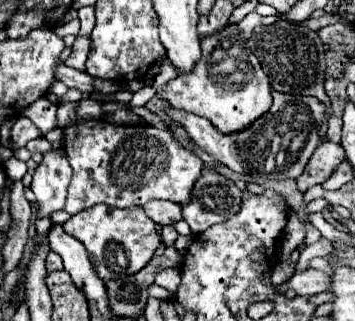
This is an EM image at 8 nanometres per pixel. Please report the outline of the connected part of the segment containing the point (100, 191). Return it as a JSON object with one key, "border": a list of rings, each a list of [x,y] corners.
{"border":[[[82,121],[62,127],[64,151],[72,165],[72,183],[64,211],[70,215],[98,203],[112,207],[144,205],[150,199],[188,203],[192,185],[200,177],[202,159],[178,145],[172,133],[146,123],[116,127],[106,121]]]}

